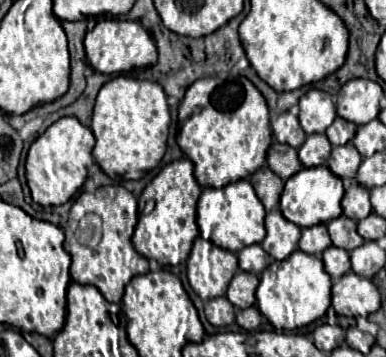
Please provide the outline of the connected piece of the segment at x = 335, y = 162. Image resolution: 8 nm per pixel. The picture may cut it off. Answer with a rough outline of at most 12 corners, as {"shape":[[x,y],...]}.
{"shape":[[349,145],[333,147],[327,167],[345,185],[357,173],[361,155]]}

